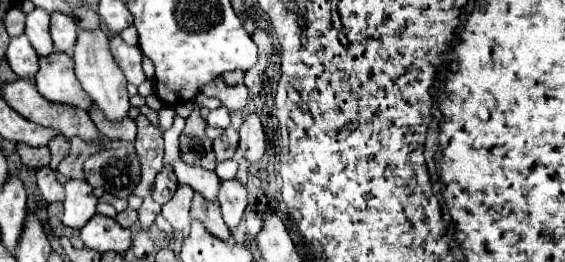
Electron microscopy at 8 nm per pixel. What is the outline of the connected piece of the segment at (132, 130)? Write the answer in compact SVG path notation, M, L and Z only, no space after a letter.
M91 107L89 117L97 125L97 129L108 139L119 139L123 142L131 142L136 139L137 127L131 119L125 119L123 123L109 123L97 107Z

